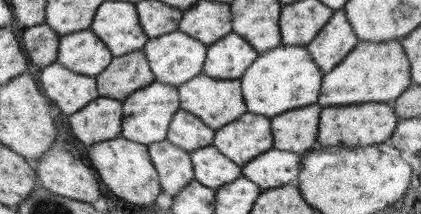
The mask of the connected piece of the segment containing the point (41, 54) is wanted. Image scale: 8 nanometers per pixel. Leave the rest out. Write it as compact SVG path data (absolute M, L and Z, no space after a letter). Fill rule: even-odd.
M45 23L24 30L24 45L34 63L44 69L58 61L62 35L54 27Z

